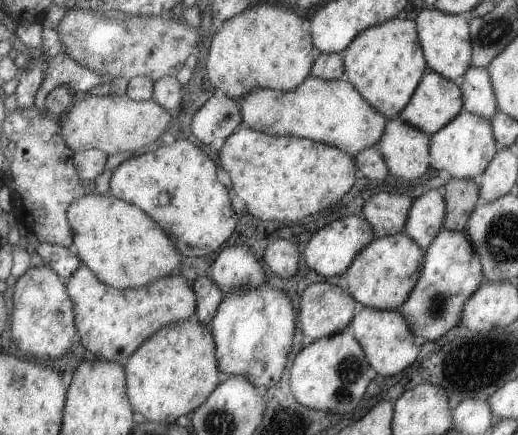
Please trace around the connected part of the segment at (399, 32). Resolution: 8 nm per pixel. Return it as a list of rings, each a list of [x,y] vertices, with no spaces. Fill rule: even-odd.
[[[396,17],[381,23],[370,26],[357,33],[352,41],[343,49],[342,53],[322,53],[314,58],[310,76],[320,79],[335,80],[346,78],[356,91],[387,120],[398,117],[400,110],[410,101],[412,92],[416,89],[424,71],[428,70],[423,51],[421,50],[414,20],[400,20]]]

